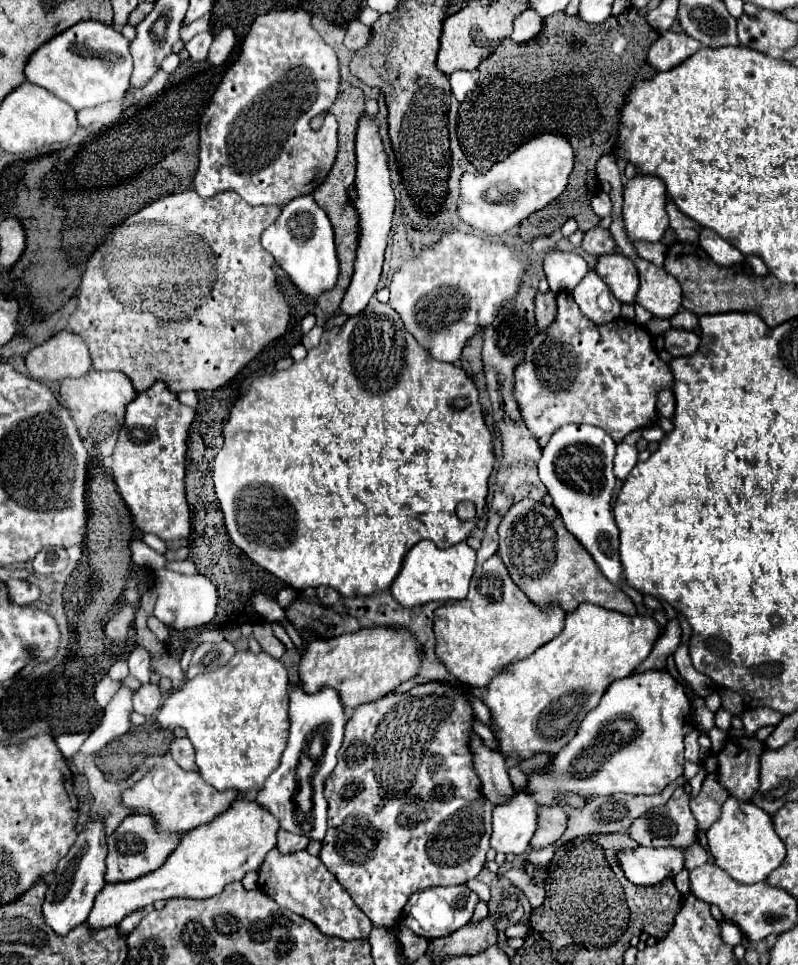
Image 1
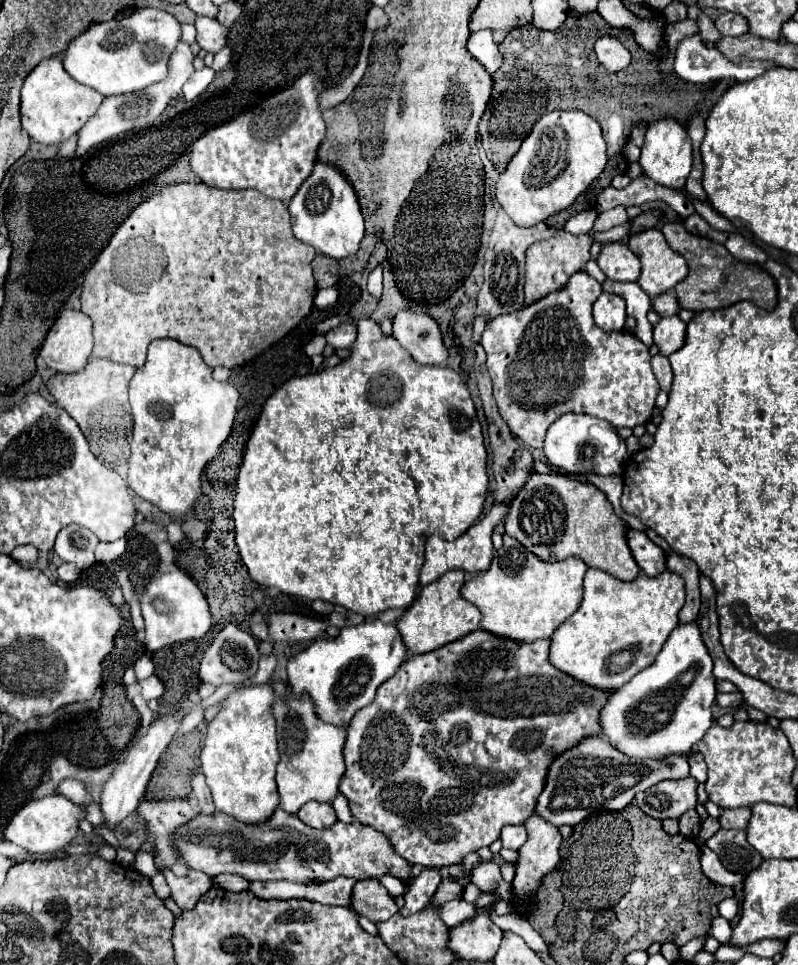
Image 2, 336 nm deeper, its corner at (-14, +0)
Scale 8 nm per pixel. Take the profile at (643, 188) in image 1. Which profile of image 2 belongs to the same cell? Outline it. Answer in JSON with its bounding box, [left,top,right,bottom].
[639,118,693,190]

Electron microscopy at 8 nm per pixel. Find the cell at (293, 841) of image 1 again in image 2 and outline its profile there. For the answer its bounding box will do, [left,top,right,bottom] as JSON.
[299,802,337,830]

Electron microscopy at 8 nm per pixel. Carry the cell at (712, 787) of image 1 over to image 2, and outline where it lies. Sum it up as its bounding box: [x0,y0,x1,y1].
[719,808,751,830]

